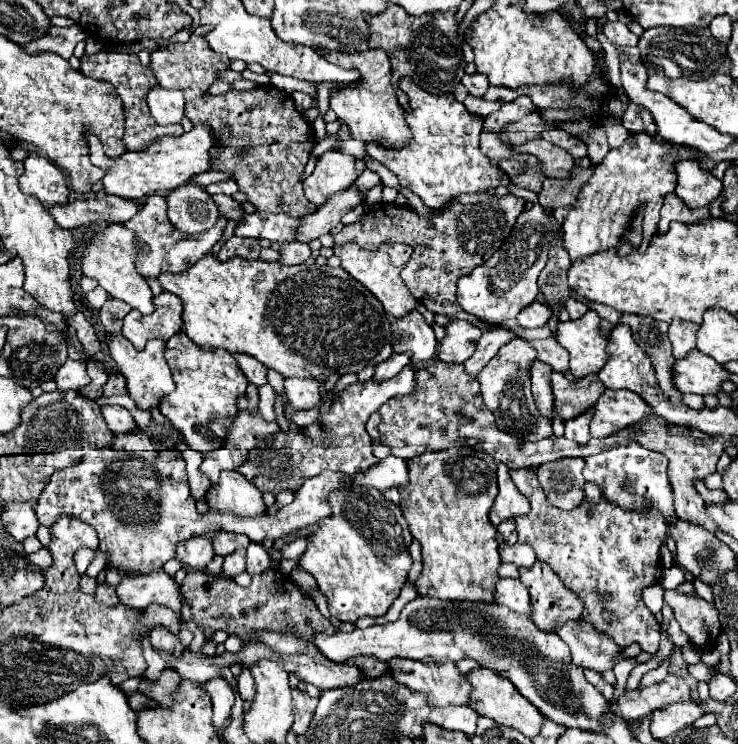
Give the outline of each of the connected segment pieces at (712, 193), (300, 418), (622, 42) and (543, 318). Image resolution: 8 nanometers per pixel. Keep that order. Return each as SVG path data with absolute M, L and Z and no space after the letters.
M680 160L680 164L676 164L676 176L676 194L688 208L708 206L722 192L722 182L710 172L700 170L696 160Z
M324 398L320 400L320 404L316 404L316 408L312 410L302 410L302 412L296 412L296 410L292 410L290 406L286 406L286 420L292 420L292 422L296 422L300 428L302 426L306 426L306 424L312 424L314 420L316 420L316 416L318 416L318 410L320 410L320 405L322 404Z
M606 22L604 24L604 34L608 36L608 40L612 44L618 44L618 46L638 46L638 36L634 36L626 24L622 22Z
M532 302L532 304L528 304L528 308L522 308L518 312L516 320L522 328L540 328L550 320L550 316L552 316L552 310L546 304Z

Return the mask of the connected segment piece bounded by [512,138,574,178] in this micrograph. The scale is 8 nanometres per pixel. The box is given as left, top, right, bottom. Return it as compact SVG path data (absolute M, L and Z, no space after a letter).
M542 138L528 140L526 144L512 146L512 150L518 152L518 154L532 154L532 156L536 156L540 160L542 170L544 170L544 176L548 176L548 178L556 178L556 176L566 178L570 174L570 170L574 168L574 158L568 156L566 150L562 150L560 146L548 144Z

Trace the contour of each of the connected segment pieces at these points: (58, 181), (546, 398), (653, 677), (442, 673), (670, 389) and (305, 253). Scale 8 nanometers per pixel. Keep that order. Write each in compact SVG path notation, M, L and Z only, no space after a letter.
M30 154L24 160L26 172L22 174L20 182L24 192L34 194L46 208L56 206L56 204L68 204L70 200L70 190L64 178L64 172L60 168L56 168L56 164L52 164L52 160L48 160L46 156L38 156L38 154Z
M540 360L532 362L532 368L530 368L532 396L534 396L534 402L540 410L540 414L544 414L546 418L554 416L554 398L552 398L552 388L550 388L550 372L552 372L552 368L548 368L548 364L542 364Z
M668 658L666 660L664 660L664 662L662 663L662 665L660 665L658 668L649 671L647 674L645 674L640 682L640 686L650 686L654 683L658 683L661 682L662 680L664 680L664 678L667 676L668 674L668 669L669 669L670 663L668 661Z
M392 660L390 674L398 684L426 694L436 706L468 704L470 684L452 662L432 664L432 660Z
M622 314L620 324L630 326L636 344L652 360L660 390L664 394L668 394L672 402L680 404L680 392L672 384L672 370L670 368L672 368L674 356L672 356L672 348L670 348L668 336L666 336L668 324L652 320L652 318L644 318L644 316L634 316L634 314Z
M288 242L288 244L282 244L280 246L280 264L302 264L304 260L308 260L310 256L310 248L308 244L302 244L302 242Z

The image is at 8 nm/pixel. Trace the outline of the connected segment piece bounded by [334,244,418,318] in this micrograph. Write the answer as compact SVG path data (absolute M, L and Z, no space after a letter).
M356 244L334 246L334 254L342 260L340 266L352 278L356 278L360 284L364 284L364 288L368 288L380 300L384 310L396 318L408 314L410 310L414 310L418 306L418 302L414 300L414 296L408 292L408 288L404 286L404 282L400 278L400 270L406 266L412 252L414 250L404 244L382 244L378 250L360 250Z

